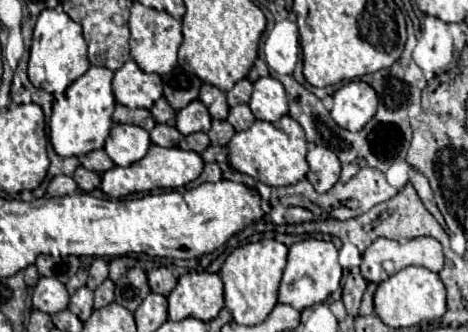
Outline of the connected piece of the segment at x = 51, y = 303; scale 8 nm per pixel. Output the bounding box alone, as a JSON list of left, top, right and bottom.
[34,278,70,314]

